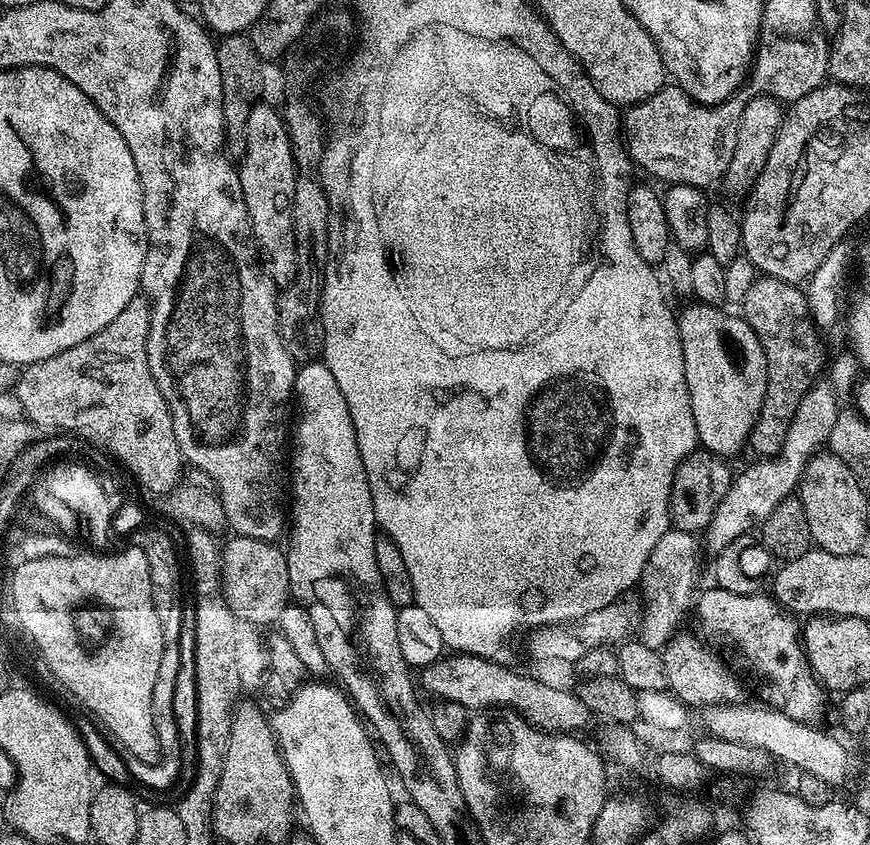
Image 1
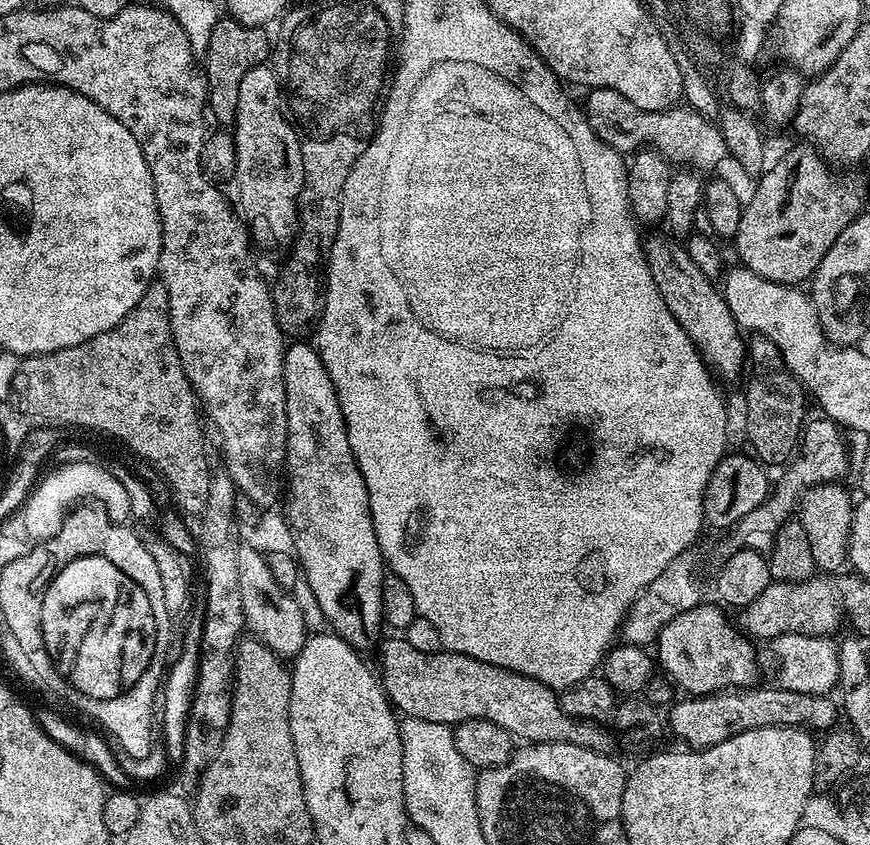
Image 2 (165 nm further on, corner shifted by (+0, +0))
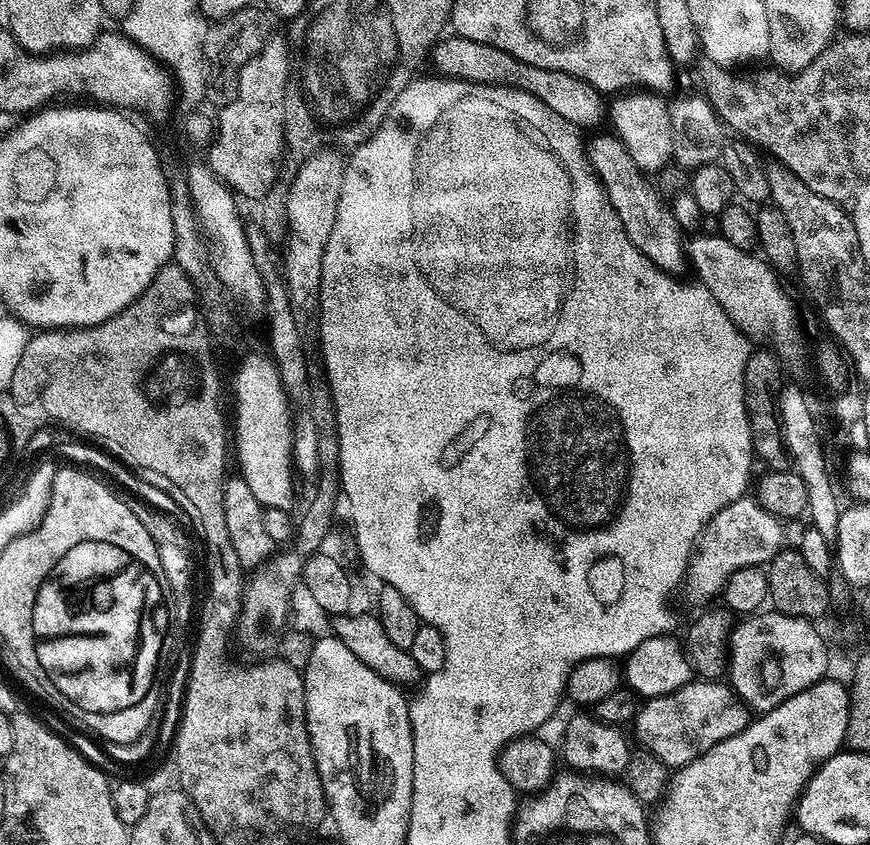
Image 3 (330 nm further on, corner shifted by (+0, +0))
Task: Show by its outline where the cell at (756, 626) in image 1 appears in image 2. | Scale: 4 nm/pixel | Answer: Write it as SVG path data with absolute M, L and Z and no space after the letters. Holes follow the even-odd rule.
M701 602L678 614L654 641L654 660L659 671L677 689L685 688L685 693L705 696L729 686L751 688L761 679L753 641L733 621L732 625L725 609L720 608Z

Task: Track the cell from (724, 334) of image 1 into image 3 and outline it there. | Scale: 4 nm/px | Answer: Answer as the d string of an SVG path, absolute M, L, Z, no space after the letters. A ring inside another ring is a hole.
M596 136L587 141L586 147L592 169L602 182L618 218L622 218L622 226L626 234L630 234L630 242L634 242L634 246L638 246L638 250L642 250L642 254L646 254L646 258L650 258L650 262L663 272L680 274L684 264L686 268L686 240L674 218L671 203L656 191L638 162L630 158L619 136Z

